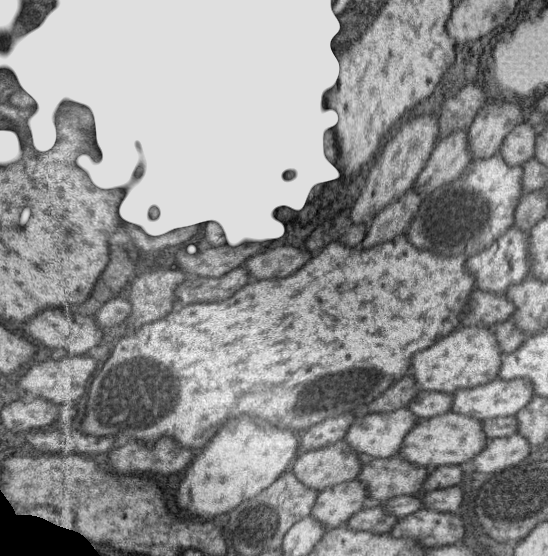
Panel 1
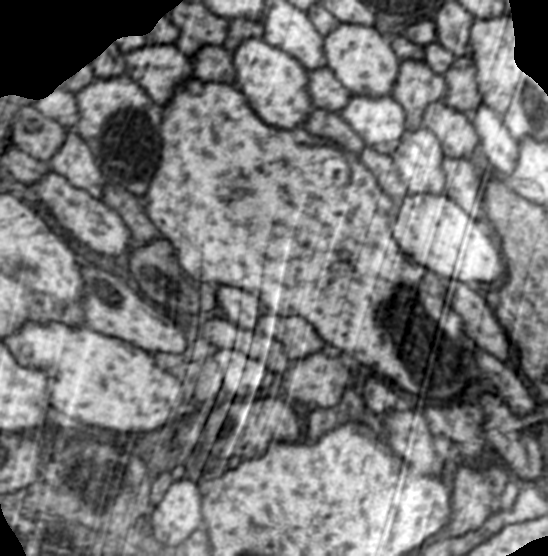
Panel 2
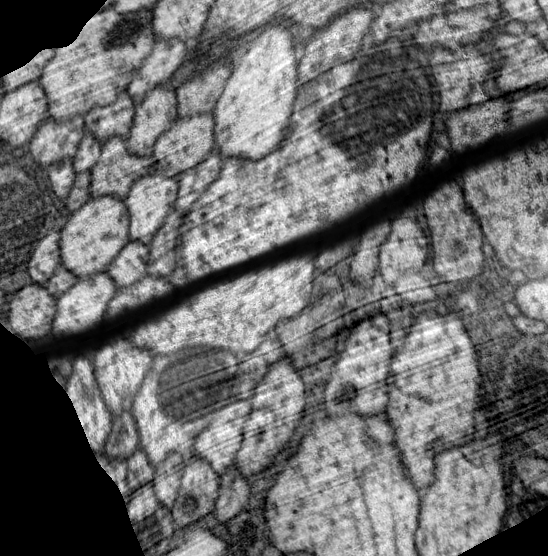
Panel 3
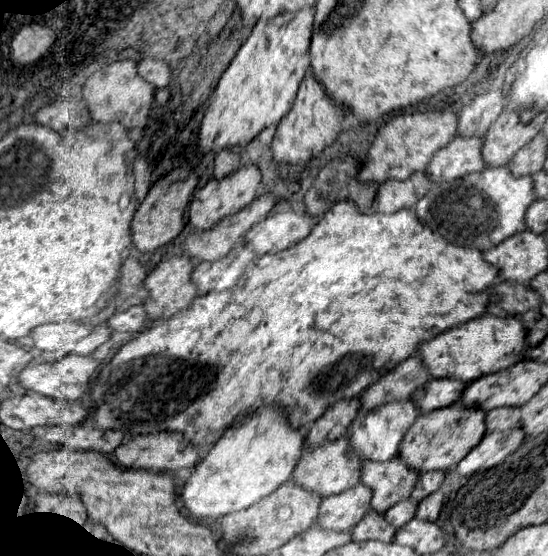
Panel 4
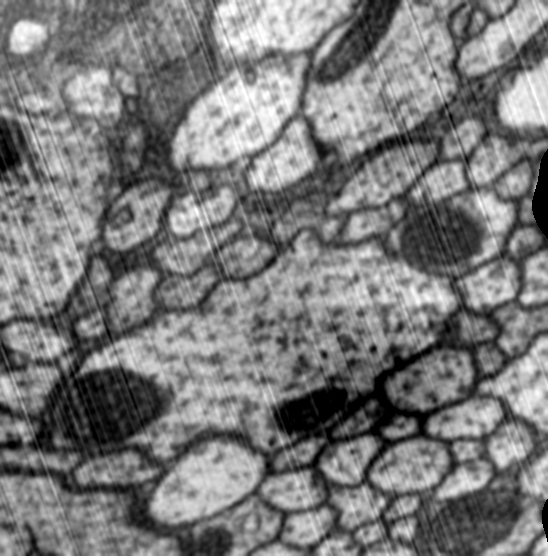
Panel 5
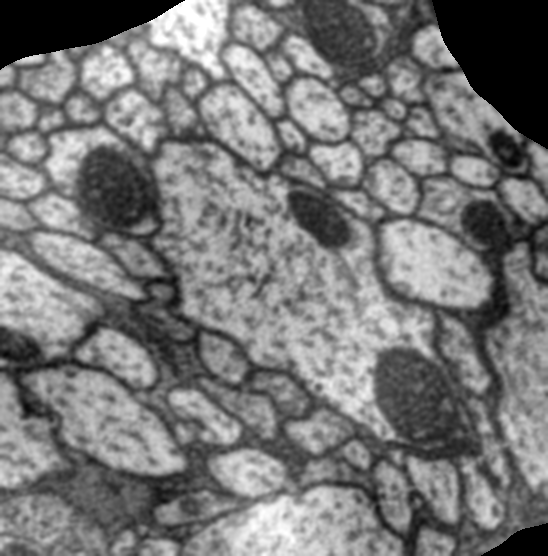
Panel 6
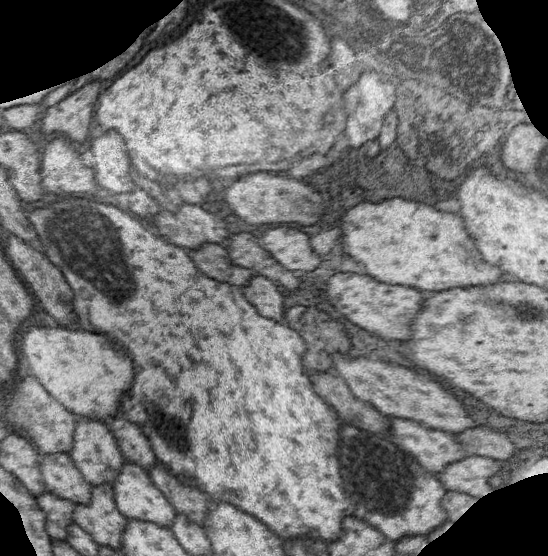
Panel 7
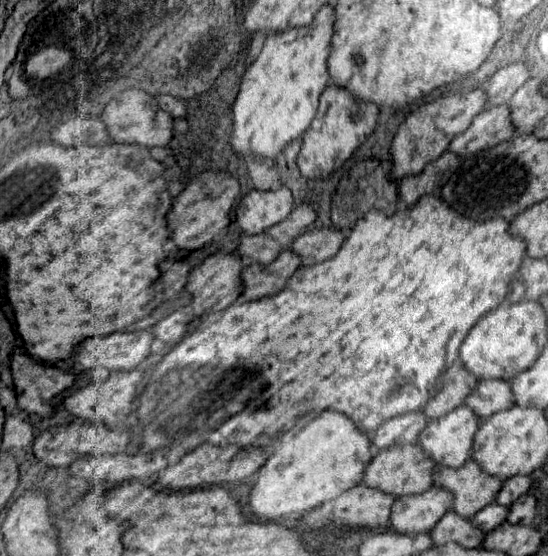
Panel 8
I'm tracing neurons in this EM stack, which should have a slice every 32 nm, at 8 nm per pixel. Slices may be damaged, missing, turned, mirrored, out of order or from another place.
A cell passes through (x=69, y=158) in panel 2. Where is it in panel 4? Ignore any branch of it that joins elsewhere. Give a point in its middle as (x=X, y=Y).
(x=464, y=155)

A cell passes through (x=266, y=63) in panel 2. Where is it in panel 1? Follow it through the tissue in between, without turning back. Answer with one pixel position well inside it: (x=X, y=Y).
(x=471, y=356)

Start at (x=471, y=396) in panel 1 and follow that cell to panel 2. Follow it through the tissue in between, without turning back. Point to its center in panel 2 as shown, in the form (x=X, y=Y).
(x=288, y=27)

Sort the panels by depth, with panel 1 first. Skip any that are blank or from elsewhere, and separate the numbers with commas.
1, 6, 5, 4, 7, 8, 3, 2

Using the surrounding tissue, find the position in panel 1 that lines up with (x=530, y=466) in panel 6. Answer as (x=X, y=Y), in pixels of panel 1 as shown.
(x=38, y=466)

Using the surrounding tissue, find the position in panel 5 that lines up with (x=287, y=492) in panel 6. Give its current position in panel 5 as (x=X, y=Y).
(x=95, y=240)

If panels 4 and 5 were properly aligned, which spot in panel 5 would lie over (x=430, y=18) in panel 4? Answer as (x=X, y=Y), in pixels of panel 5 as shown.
(x=428, y=47)

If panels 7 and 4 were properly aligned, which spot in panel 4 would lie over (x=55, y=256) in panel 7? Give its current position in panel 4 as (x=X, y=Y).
(x=149, y=425)

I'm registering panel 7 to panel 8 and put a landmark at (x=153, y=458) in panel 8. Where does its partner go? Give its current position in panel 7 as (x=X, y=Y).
(x=28, y=230)

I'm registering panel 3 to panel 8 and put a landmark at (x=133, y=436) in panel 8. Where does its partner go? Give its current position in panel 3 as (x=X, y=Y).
(x=417, y=42)

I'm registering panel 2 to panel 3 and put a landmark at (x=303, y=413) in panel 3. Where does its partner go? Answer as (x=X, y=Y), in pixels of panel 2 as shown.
(x=90, y=250)

